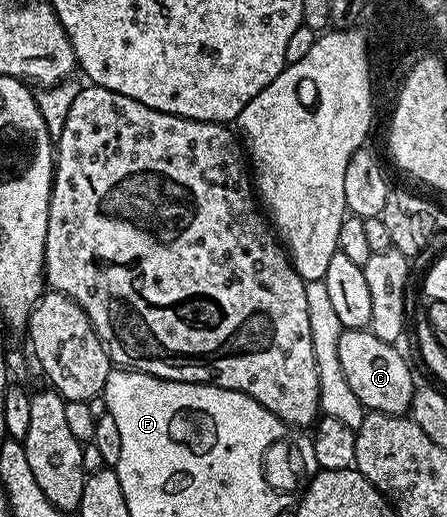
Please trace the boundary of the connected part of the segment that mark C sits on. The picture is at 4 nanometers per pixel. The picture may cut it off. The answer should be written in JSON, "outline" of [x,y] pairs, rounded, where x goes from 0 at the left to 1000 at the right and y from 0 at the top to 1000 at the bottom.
{"outline":[[[770,638],[761,646],[756,660],[756,698],[765,698],[765,721],[792,752],[792,768],[823,795],[852,795],[866,803],[904,803],[919,789],[922,768],[926,762],[926,739],[922,741],[922,718],[913,712],[913,702],[904,696],[904,687],[895,681],[893,669],[855,660],[837,652],[828,638]]]}

